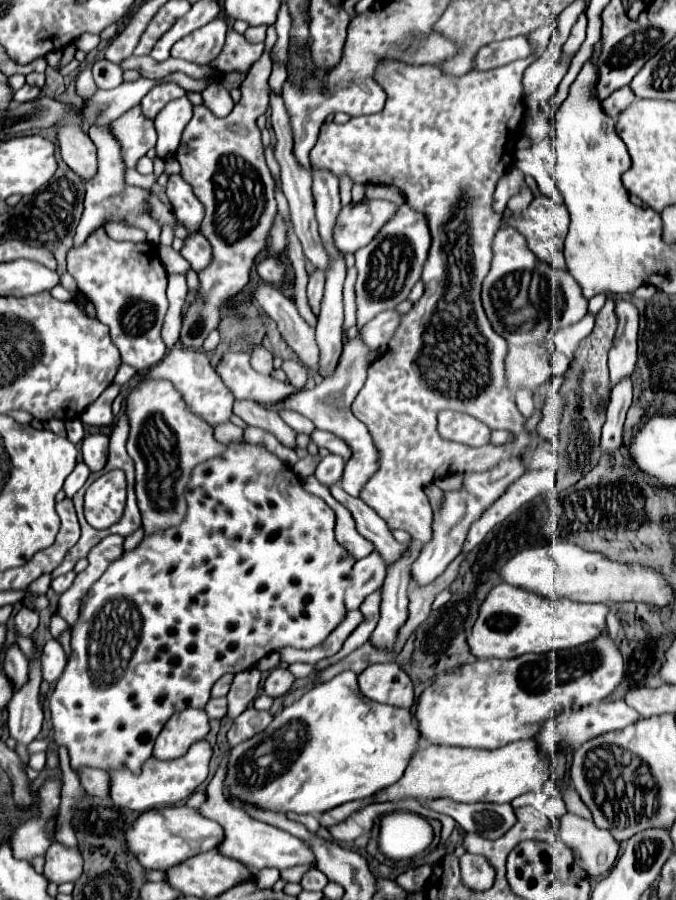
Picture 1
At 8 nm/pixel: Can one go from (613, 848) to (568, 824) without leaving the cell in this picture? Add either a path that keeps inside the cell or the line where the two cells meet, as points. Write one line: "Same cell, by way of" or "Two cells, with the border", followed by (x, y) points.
Same cell, by way of (586, 840)

